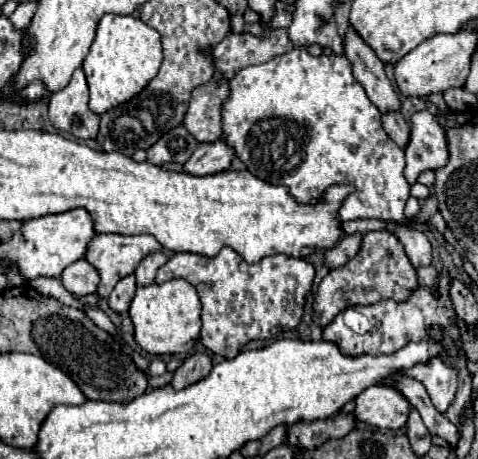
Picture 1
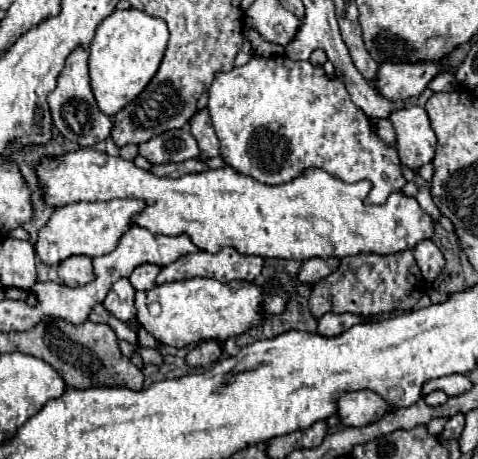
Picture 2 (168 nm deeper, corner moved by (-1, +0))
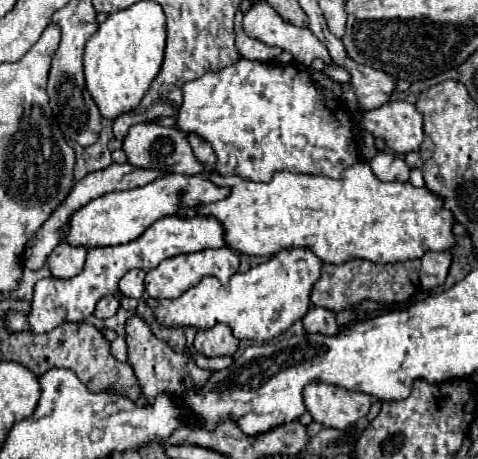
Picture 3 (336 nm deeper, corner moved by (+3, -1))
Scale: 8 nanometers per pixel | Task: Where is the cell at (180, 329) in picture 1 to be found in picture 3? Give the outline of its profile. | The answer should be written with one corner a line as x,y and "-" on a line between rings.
288,249
288,251
280,251
268,263
256,265
248,273
234,273
226,285
222,285
214,277
204,277
194,287
190,287
186,293
182,293
176,299
148,297
146,305
150,307
156,321
162,327
168,327
168,329
194,327
194,329
202,331
202,329
210,329
218,323
224,323
232,329
236,339
252,339
252,341
258,341
258,343
266,343
266,341
272,341
274,337
278,337
294,321
302,319
308,313
310,291
312,291
312,285
320,279
320,271
322,271
322,261
310,249

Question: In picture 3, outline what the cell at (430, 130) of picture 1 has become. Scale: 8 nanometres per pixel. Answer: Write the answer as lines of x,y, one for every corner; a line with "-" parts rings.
390,101
378,109
364,111
362,127
374,137
382,137
392,153
406,155
418,151
424,141
424,119
416,105

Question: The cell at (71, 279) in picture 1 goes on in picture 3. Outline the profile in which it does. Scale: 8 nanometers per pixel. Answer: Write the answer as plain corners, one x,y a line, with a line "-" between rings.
60,243
48,257
52,277
56,279
70,279
76,277
86,261
86,251
78,251
78,247
66,247

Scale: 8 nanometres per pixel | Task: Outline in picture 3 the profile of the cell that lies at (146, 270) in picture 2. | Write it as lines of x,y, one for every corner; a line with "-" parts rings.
142,269
128,271
120,279
120,291
122,291
122,295
132,297
132,299
140,299
142,293
144,293
144,277
146,277
146,273

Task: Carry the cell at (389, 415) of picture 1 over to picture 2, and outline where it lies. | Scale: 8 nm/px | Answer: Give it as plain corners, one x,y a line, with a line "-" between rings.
370,390
348,392
338,398
338,418
344,426
366,426
380,420
388,412
388,404

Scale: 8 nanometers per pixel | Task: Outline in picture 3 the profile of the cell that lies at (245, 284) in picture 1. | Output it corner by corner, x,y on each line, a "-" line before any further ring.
220,247
220,249
204,249
198,253
188,253
188,255
176,255
170,257
166,261
162,261
156,269
146,273
146,291
152,297
178,297
182,295
186,289
190,289
192,285
196,285
202,277
216,277
222,283
226,283
234,273
238,273
240,267
240,257
228,249
228,247

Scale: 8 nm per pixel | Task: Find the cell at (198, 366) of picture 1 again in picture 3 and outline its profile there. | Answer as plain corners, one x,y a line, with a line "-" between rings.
212,327
200,331
194,339
194,349
204,357
220,357
220,355
234,355
238,349
238,339
230,335
228,327

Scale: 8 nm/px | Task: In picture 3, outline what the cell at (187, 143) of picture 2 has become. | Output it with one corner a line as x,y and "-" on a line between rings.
134,125
130,127
122,151
128,155
128,161
136,167
146,167
146,169
160,169
160,171
170,171
170,173
182,173
182,175
198,175
204,171
204,165
194,157
190,143
186,135
178,129
162,127
162,125

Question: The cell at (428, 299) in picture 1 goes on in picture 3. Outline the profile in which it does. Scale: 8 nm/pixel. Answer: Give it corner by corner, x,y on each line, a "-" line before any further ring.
312,307
312,309
304,315
302,323
304,323
304,329
306,329
308,333
318,331
318,333
322,333
322,335
336,335
338,329
340,329
338,323
336,323
334,313
328,311
328,309
322,309
322,307

